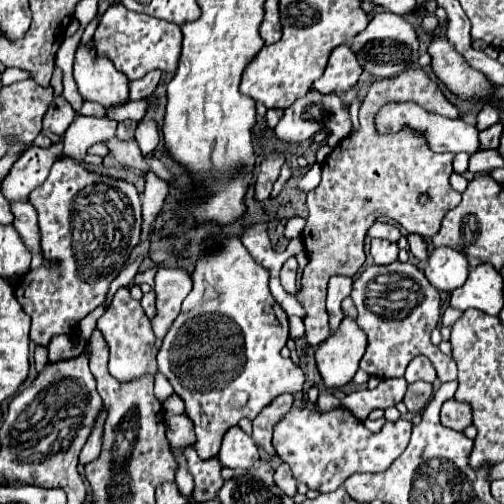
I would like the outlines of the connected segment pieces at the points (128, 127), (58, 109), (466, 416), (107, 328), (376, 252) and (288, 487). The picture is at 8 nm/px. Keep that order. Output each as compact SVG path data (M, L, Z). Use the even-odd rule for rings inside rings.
M131 119L121 121L121 123L117 125L117 139L121 139L121 141L129 141L129 139L133 139L135 127L137 127L137 123L131 121Z
M57 95L53 99L53 105L55 107L49 107L43 117L43 129L51 131L55 135L63 135L67 131L67 127L71 125L75 111L71 109L71 105L65 101L63 95Z
M455 399L445 401L445 405L441 407L441 423L445 427L463 431L467 425L471 425L471 407Z
M121 287L115 295L115 303L105 311L103 317L99 317L97 327L103 331L105 341L111 349L111 359L109 359L109 373L117 381L135 381L145 375L155 375L157 369L157 349L155 349L155 335L151 331L151 323L141 307L139 301L135 301L129 295L127 287Z
M371 239L371 255L373 255L377 265L389 265L389 263L397 261L397 253L399 253L397 243Z
M281 463L281 465L275 469L275 483L277 483L277 487L279 487L283 493L287 493L289 497L293 497L295 491L297 491L297 485L295 485L295 479L293 479L293 475L291 475L291 469L289 469L289 465L285 465L285 463Z

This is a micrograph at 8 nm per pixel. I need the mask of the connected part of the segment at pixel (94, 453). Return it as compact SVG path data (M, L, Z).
M105 411L101 413L101 417L97 419L97 425L89 437L89 441L85 443L85 447L81 449L81 455L79 455L79 463L81 465L87 465L89 461L97 459L99 457L99 451L101 451L101 433L103 433L103 421L105 421Z

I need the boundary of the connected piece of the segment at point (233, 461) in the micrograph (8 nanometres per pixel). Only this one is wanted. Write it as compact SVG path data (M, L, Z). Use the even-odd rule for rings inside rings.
M231 427L221 443L221 451L219 451L221 465L231 469L251 469L257 459L259 459L259 451L253 439L247 433L243 433L239 427Z

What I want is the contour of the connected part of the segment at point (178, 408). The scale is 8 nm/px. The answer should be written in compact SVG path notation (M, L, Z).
M173 393L169 399L163 401L163 413L165 413L165 417L181 415L183 411L185 411L185 401L181 401L181 397L177 397L177 393Z

